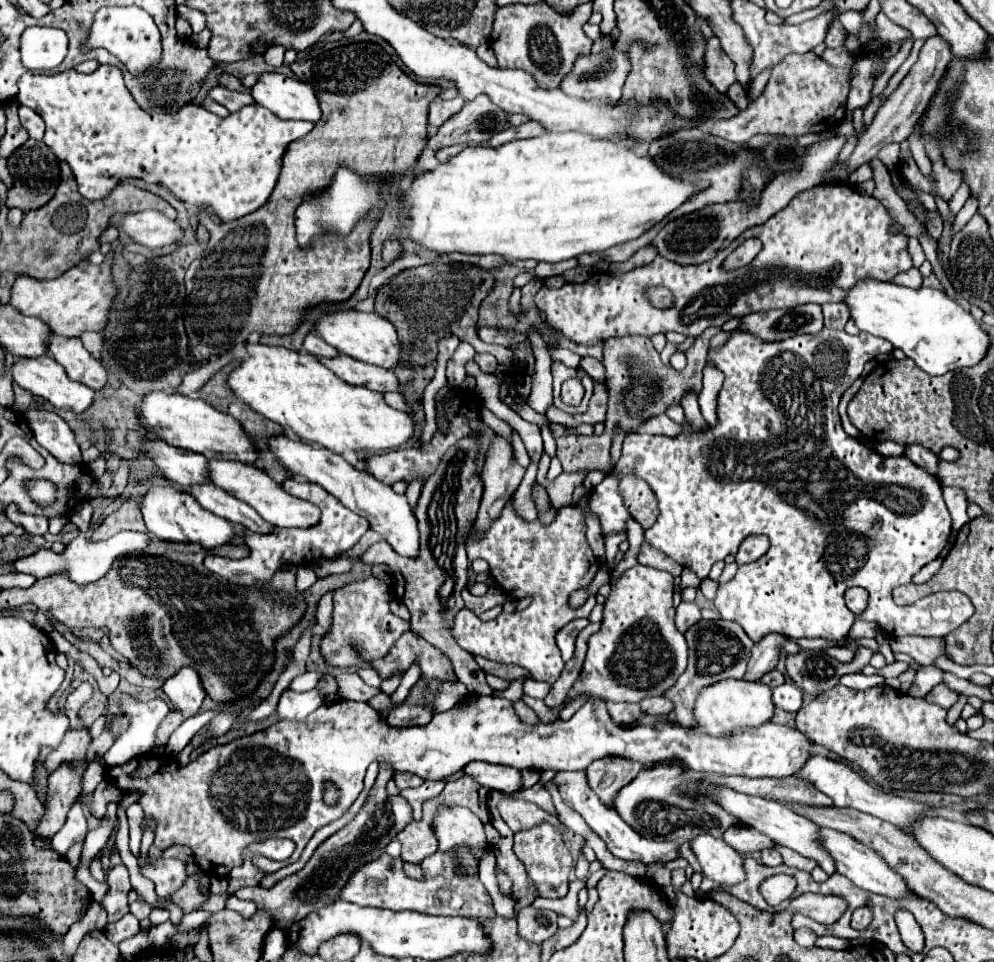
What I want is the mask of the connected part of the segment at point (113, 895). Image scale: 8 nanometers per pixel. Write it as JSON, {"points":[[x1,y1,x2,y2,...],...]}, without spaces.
{"points":[[124,863,114,865,106,877,106,883,108,883,108,891,100,903,108,913,108,923,116,923,130,911,128,891,132,889,132,885,130,885,126,865]]}

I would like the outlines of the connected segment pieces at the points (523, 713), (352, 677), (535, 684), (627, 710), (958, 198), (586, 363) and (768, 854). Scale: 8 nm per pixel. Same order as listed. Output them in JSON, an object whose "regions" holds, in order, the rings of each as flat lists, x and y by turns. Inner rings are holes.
{"regions":[[[518,701,518,703,514,703,514,709,516,709,516,713,518,713,518,717,524,721,524,723,528,723,528,725,538,725,540,723,540,719,538,719,538,715,522,701]],[[340,671,338,675,334,675,334,679,338,685,340,699,368,702,370,697,380,693,380,689,368,687,354,671]],[[524,679,524,695,534,697,534,699,544,699,550,691,550,685,534,679]],[[606,703,608,705,608,713,612,717,612,721,620,727,630,727,634,723,638,723,642,719,642,711,638,709,638,705,632,703]],[[962,182,959,189,953,195,952,199,948,202,949,208,952,213,957,214,964,206,970,196,970,190,965,182]],[[582,357,580,367,582,367,594,381,604,381,604,377,606,377,604,365,602,365,598,359,594,359,594,357]],[[764,849,762,851,762,863,766,867,776,867,776,865,782,863,782,857,780,857,780,853,776,849]]]}

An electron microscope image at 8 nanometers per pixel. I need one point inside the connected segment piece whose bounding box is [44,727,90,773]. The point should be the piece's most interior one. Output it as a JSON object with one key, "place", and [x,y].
{"place":[74,744]}

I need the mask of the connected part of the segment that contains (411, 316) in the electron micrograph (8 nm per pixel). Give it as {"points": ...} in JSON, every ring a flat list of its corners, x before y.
{"points":[[414,267,402,271,384,285,378,291,374,311,394,323,402,345,402,365,410,367,434,361,438,339,446,333,454,333,476,351,484,351,484,343,476,341,474,327,478,321,478,307,494,289,494,283,494,275,482,267,444,267,442,271,434,267]]}

